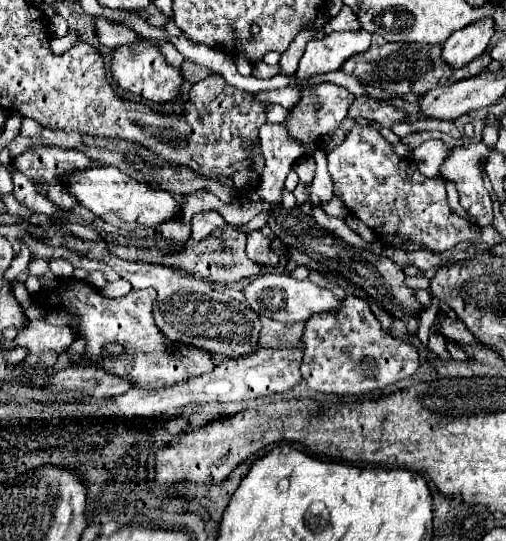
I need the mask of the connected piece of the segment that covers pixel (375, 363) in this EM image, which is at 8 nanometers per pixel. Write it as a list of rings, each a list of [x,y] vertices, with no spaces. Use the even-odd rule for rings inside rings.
[[[346,296],[338,308],[312,314],[306,320],[302,342],[302,378],[312,390],[324,394],[360,398],[412,376],[418,368],[416,348],[390,336],[370,306],[358,296]]]

